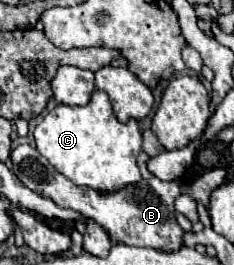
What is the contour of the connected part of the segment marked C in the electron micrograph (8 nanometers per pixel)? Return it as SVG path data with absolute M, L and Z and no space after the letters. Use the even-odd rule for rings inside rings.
M95 89L91 93L91 101L83 107L59 103L49 111L35 127L35 143L37 151L75 185L115 191L141 181L141 173L137 169L137 155L141 151L139 125L135 119L121 123L111 109L109 95L101 89Z

